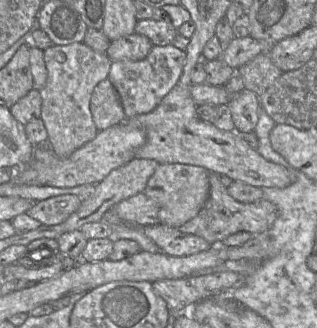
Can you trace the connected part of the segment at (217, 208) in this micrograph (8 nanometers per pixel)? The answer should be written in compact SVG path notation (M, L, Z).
M210 173L208 180L209 195L203 208L194 218L178 228L181 232L202 237L211 245L222 245L222 242L234 233L246 231L259 235L272 227L279 214L274 203L265 198L253 203L238 202L230 196L217 174Z

